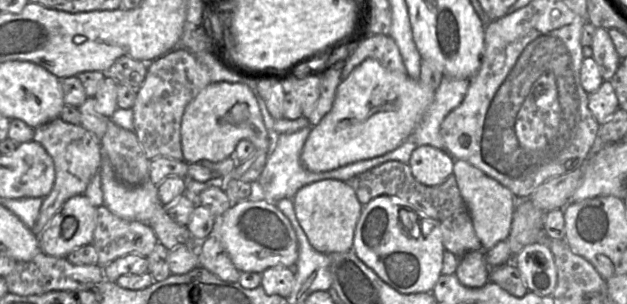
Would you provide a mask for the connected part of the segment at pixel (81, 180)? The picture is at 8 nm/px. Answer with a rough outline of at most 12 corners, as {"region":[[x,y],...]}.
{"region":[[60,118],[35,128],[55,180],[32,231],[39,237],[102,163],[100,140]]}

